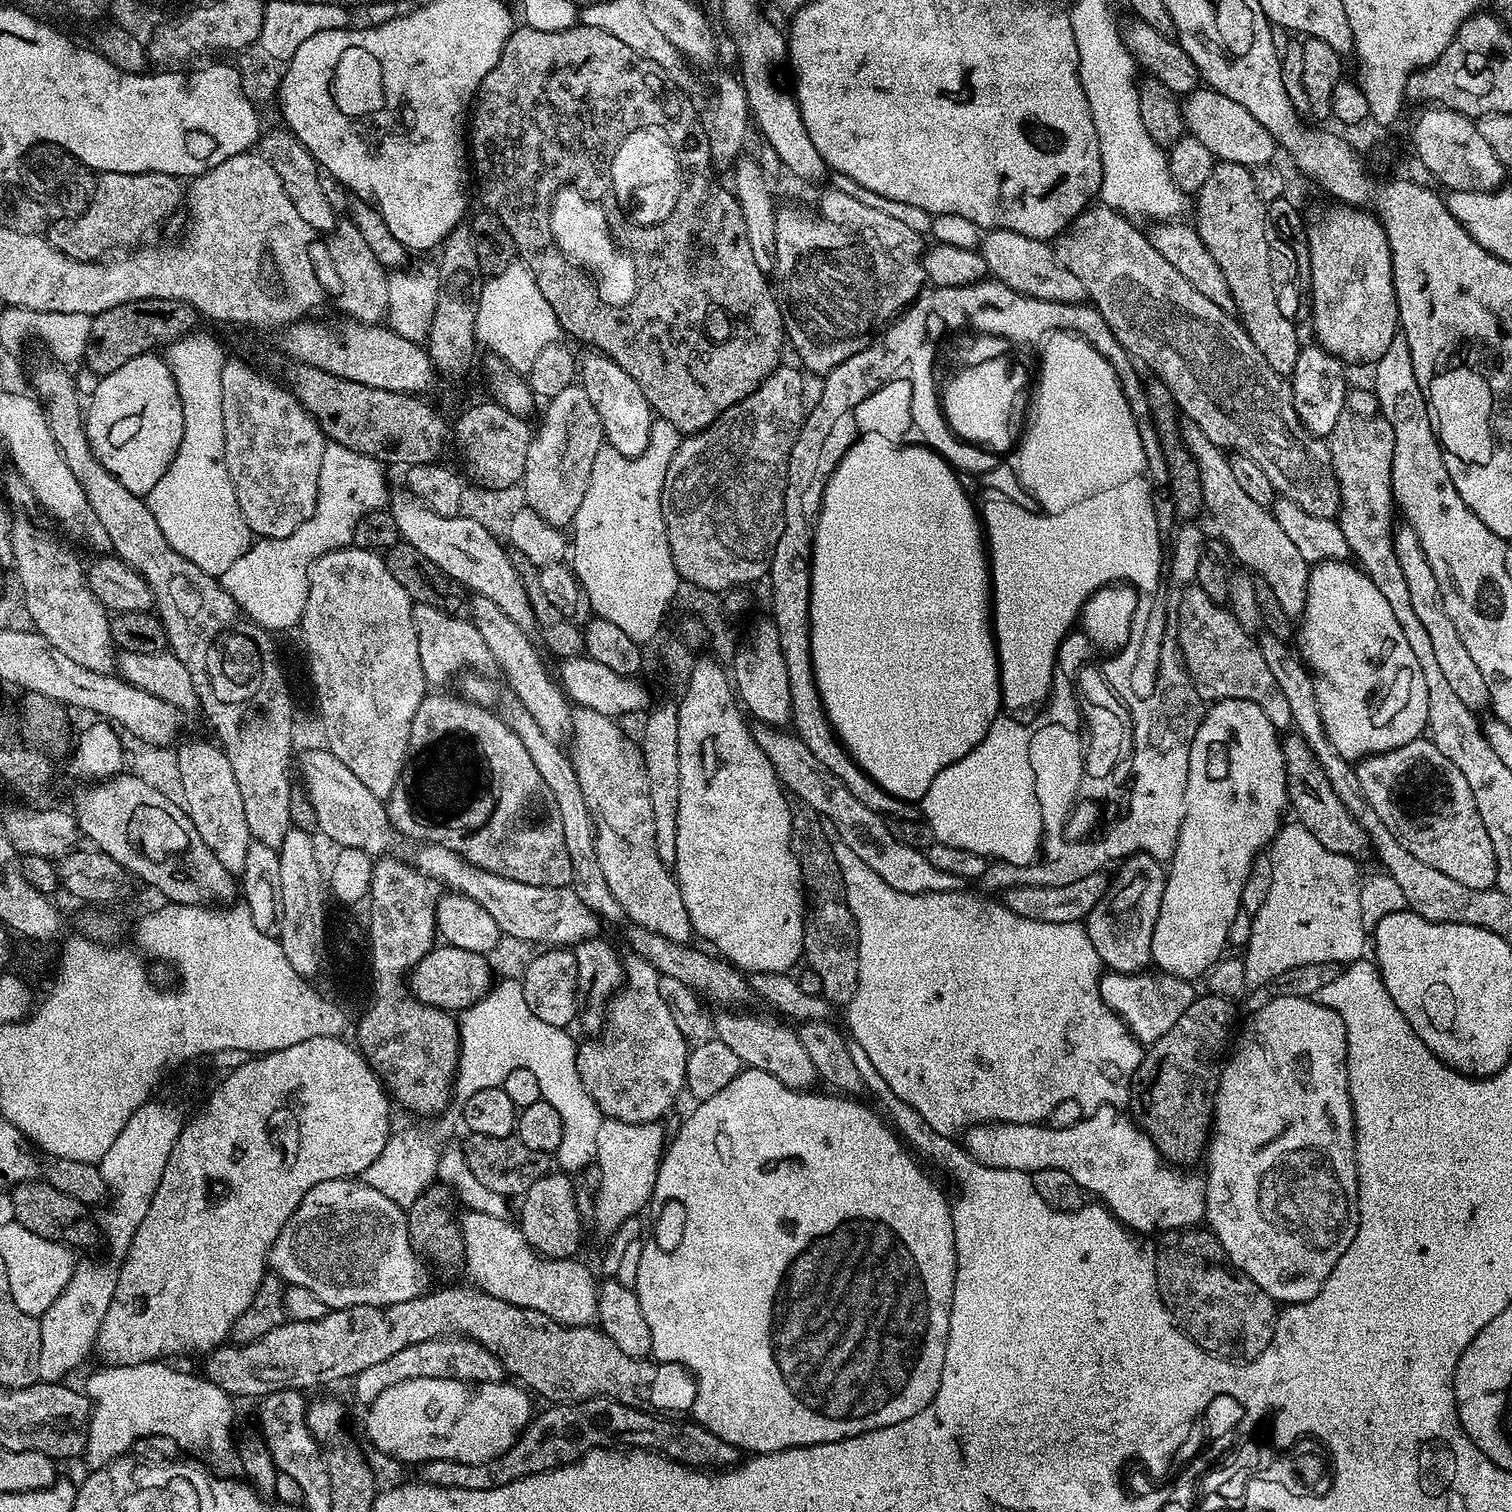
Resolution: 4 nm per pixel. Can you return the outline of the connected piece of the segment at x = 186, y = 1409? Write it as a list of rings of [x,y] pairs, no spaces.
[[[151,1360],[145,1364],[100,1366],[97,1372],[89,1374],[88,1381],[82,1385],[92,1402],[88,1444],[82,1457],[85,1469],[105,1468],[111,1460],[131,1453],[132,1443],[143,1436],[165,1436],[190,1455],[197,1456],[192,1458],[205,1460],[200,1462],[213,1473],[224,1478],[241,1475],[237,1441],[234,1436],[232,1440],[233,1397],[203,1375],[191,1376],[170,1365]]]

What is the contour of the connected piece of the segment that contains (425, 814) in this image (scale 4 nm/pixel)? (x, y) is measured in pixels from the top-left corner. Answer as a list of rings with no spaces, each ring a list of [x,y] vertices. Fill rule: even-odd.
[[[429,691],[422,698],[418,706],[418,714],[414,714],[414,722],[410,722],[410,738],[408,739],[408,754],[404,762],[404,769],[400,772],[400,780],[396,788],[386,798],[385,808],[391,820],[393,829],[397,833],[405,832],[415,842],[427,842],[441,844],[450,850],[454,850],[466,862],[478,866],[487,872],[493,872],[499,876],[505,876],[518,882],[526,882],[530,886],[550,886],[551,888],[567,888],[573,883],[572,867],[570,866],[570,854],[566,854],[566,842],[563,837],[561,815],[558,814],[557,803],[554,802],[554,794],[550,794],[550,786],[542,782],[538,770],[534,766],[534,758],[522,746],[522,738],[514,734],[510,725],[505,724],[499,715],[496,716],[484,706],[477,706],[467,699],[454,696],[443,696],[443,691]]]

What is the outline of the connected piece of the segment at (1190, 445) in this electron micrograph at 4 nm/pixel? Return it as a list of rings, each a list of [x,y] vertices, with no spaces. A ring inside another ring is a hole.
[[[1191,422],[1183,425],[1182,435],[1186,450],[1190,450],[1202,478],[1204,512],[1212,519],[1212,524],[1216,527],[1215,535],[1228,547],[1231,559],[1241,560],[1244,563],[1241,565],[1247,571],[1270,586],[1270,590],[1274,590],[1274,598],[1278,598],[1287,616],[1303,616],[1310,571],[1306,558],[1302,558],[1302,553],[1294,547],[1294,542],[1290,542],[1289,536],[1282,531],[1282,526],[1278,526],[1271,511],[1265,505],[1254,502],[1254,498],[1250,498],[1246,490],[1242,490],[1242,485],[1234,479],[1230,470],[1230,459],[1225,449],[1210,442],[1210,438],[1206,438],[1206,434],[1202,434],[1202,430]]]

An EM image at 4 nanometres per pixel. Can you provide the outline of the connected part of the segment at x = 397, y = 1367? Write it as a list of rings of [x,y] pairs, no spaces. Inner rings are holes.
[[[441,1338],[414,1342],[414,1346],[406,1346],[406,1350],[398,1350],[383,1362],[377,1362],[362,1370],[354,1377],[356,1384],[356,1400],[361,1406],[367,1406],[382,1394],[382,1390],[390,1390],[390,1386],[398,1386],[398,1382],[406,1382],[410,1378],[446,1378],[447,1380],[464,1380],[468,1384],[498,1384],[505,1379],[506,1371],[500,1364],[499,1357],[483,1348],[477,1340],[467,1338]]]

